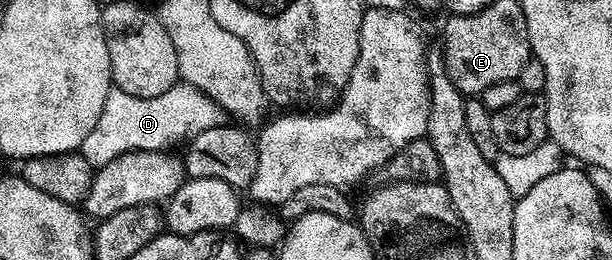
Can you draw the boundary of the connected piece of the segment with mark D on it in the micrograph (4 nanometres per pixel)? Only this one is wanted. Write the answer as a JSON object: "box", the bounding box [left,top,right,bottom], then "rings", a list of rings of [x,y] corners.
{"box":[78,81,226,169],"rings":[[[178,81],[166,93],[158,97],[134,97],[125,91],[113,89],[102,105],[98,125],[90,129],[86,141],[82,141],[78,154],[94,169],[104,167],[114,157],[122,157],[131,151],[164,151],[178,139],[187,140],[206,129],[223,127],[226,112],[208,95],[190,83]]]}

